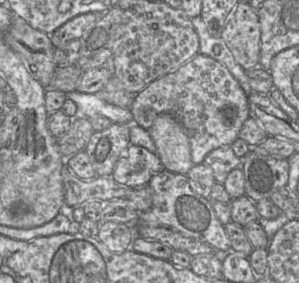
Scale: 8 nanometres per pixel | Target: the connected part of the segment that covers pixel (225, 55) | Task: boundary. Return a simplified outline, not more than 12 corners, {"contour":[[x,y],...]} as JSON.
{"contour":[[191,18],[199,53],[222,63],[249,94],[246,70],[225,42]]}

